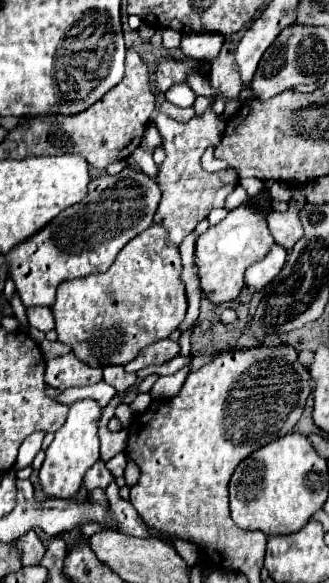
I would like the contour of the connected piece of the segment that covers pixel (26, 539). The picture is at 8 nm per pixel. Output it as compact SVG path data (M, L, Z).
M34 530L24 534L17 542L16 547L22 556L22 566L38 566L44 556L44 544L36 536Z

